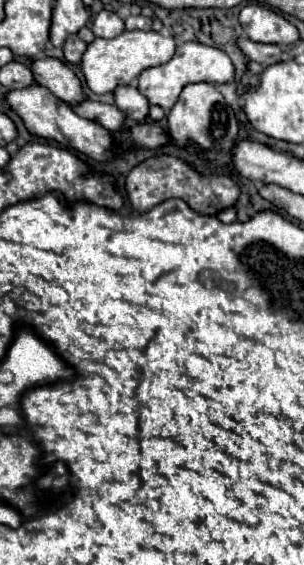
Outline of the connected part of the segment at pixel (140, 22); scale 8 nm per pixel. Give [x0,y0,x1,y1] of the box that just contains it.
[125,16,151,30]

